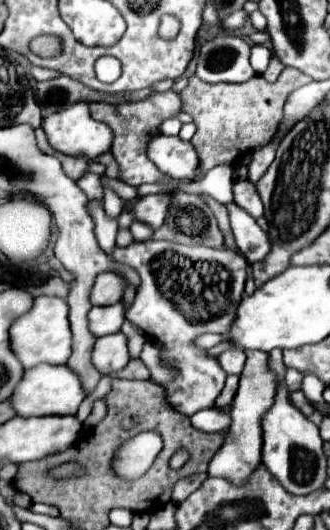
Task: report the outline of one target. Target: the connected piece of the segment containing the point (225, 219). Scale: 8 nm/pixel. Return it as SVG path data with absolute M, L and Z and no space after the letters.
M199 194L199 196L201 196L203 202L213 210L213 214L215 214L215 218L217 218L217 222L219 222L219 228L221 228L221 232L223 232L223 236L225 236L225 246L227 246L229 250L235 250L237 254L243 256L243 252L237 248L237 244L235 244L235 240L233 240L233 232L231 232L231 226L229 226L229 216L227 216L225 204L213 200L213 198L207 196L207 194Z

